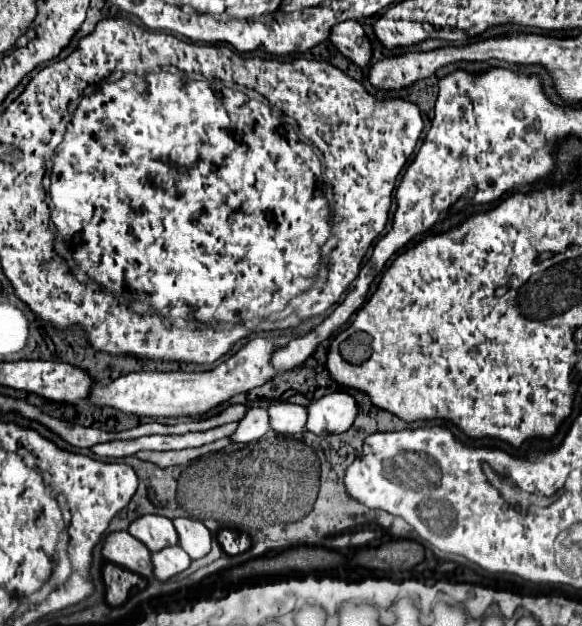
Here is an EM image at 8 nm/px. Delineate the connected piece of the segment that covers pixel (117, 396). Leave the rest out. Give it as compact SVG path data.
M296 334L278 338L252 338L226 362L206 372L130 372L112 380L110 384L94 384L88 400L96 408L114 408L122 414L134 414L138 418L176 418L176 416L202 416L208 410L228 402L232 396L250 392L272 380L278 370L272 368L272 354L284 348Z

